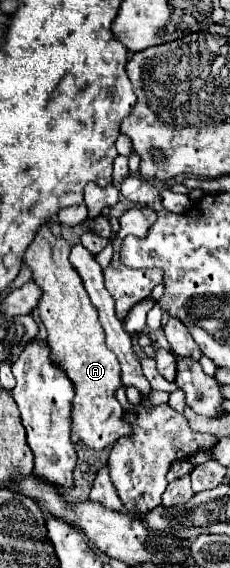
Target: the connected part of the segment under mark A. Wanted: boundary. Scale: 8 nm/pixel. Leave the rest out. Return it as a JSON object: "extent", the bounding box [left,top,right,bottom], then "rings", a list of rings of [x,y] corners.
{"extent":[24,226,132,450],"rings":[[[40,226],[36,236],[34,236],[34,242],[24,252],[24,264],[32,270],[32,280],[44,292],[42,298],[40,298],[40,304],[38,304],[38,316],[40,316],[40,320],[42,320],[46,332],[48,332],[46,344],[50,348],[50,358],[56,366],[60,366],[64,370],[64,374],[74,384],[74,392],[76,392],[74,402],[72,402],[72,436],[74,436],[74,442],[80,442],[82,446],[92,448],[92,450],[104,450],[104,448],[112,446],[118,438],[132,434],[132,426],[126,422],[124,410],[116,400],[116,390],[122,386],[120,366],[116,362],[116,356],[104,344],[104,330],[100,326],[98,312],[92,306],[84,286],[80,282],[80,276],[76,274],[74,266],[68,260],[70,248],[72,248],[72,244],[66,242],[62,236],[54,236],[48,226]]]}

